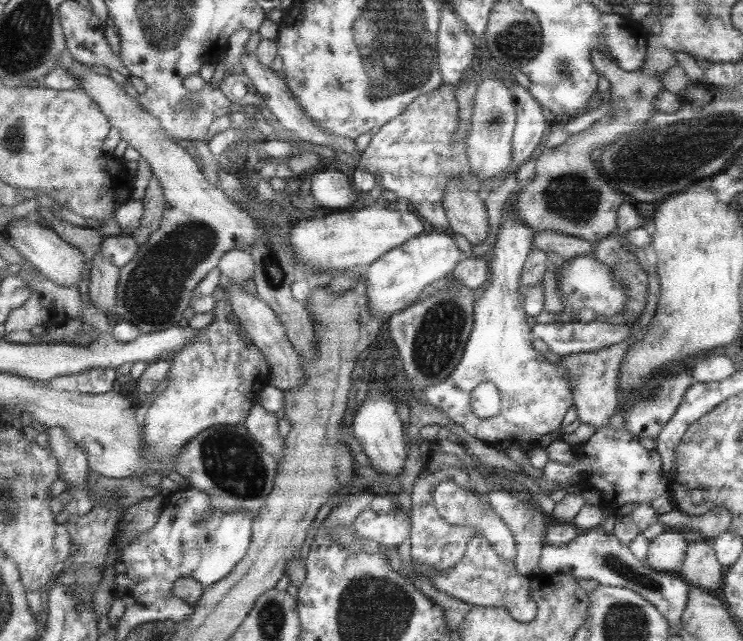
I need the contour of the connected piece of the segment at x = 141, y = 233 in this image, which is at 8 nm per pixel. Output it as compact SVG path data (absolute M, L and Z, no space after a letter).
M155 174L151 178L149 187L147 188L147 196L144 200L147 206L142 227L132 234L140 242L140 246L148 244L152 234L160 230L166 208L169 206L165 196L165 189Z

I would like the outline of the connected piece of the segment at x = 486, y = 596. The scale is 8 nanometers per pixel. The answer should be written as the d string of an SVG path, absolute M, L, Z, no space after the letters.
M476 534L468 541L468 548L460 562L448 569L446 574L424 563L413 563L414 572L422 574L426 580L430 578L432 586L440 592L452 596L473 606L498 607L508 612L518 622L530 622L537 610L532 594L530 594L529 577L520 575L514 561L502 561L500 555L490 546L490 541L483 534Z

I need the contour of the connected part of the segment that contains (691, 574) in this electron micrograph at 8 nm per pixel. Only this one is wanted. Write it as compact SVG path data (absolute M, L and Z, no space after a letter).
M707 540L690 542L678 570L690 586L711 591L722 586L726 568L718 562L712 543Z

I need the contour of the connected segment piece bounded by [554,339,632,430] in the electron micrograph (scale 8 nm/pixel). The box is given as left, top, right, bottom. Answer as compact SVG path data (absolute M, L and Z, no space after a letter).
M626 339L618 344L594 352L566 354L556 356L554 360L568 375L572 389L572 404L576 406L578 417L582 424L588 424L595 430L608 427L608 420L618 412L622 397L618 393L618 377L620 365L624 363L632 340Z

